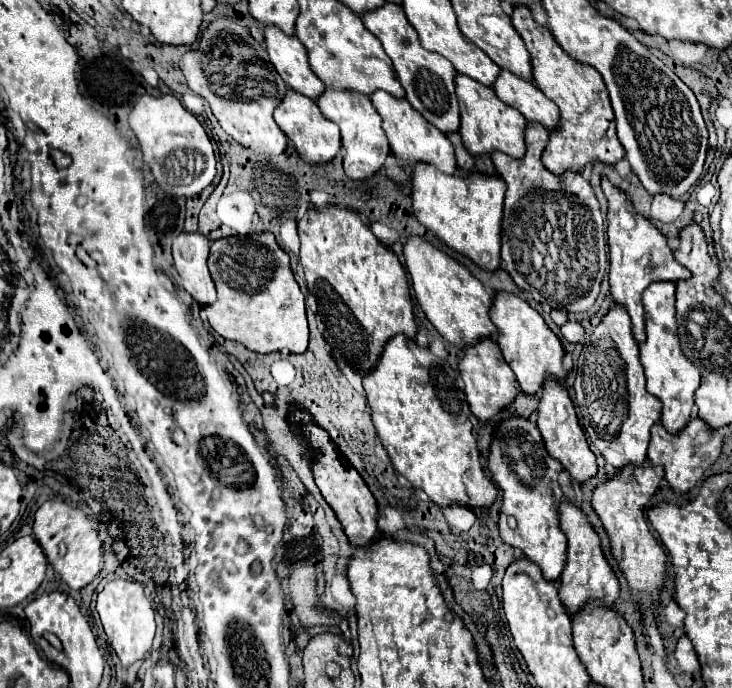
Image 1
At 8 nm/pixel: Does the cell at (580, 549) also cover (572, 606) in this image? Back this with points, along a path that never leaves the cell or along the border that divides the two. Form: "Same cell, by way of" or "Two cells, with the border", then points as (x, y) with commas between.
Same cell, by way of (588, 551), (577, 579)

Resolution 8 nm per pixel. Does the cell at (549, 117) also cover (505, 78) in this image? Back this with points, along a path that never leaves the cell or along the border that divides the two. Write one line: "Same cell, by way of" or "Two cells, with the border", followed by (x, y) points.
Same cell, by way of (529, 102), (521, 90)

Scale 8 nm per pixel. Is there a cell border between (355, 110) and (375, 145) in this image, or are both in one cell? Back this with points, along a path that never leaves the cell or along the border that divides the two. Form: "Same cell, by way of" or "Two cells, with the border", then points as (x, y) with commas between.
Same cell, by way of (369, 128)

